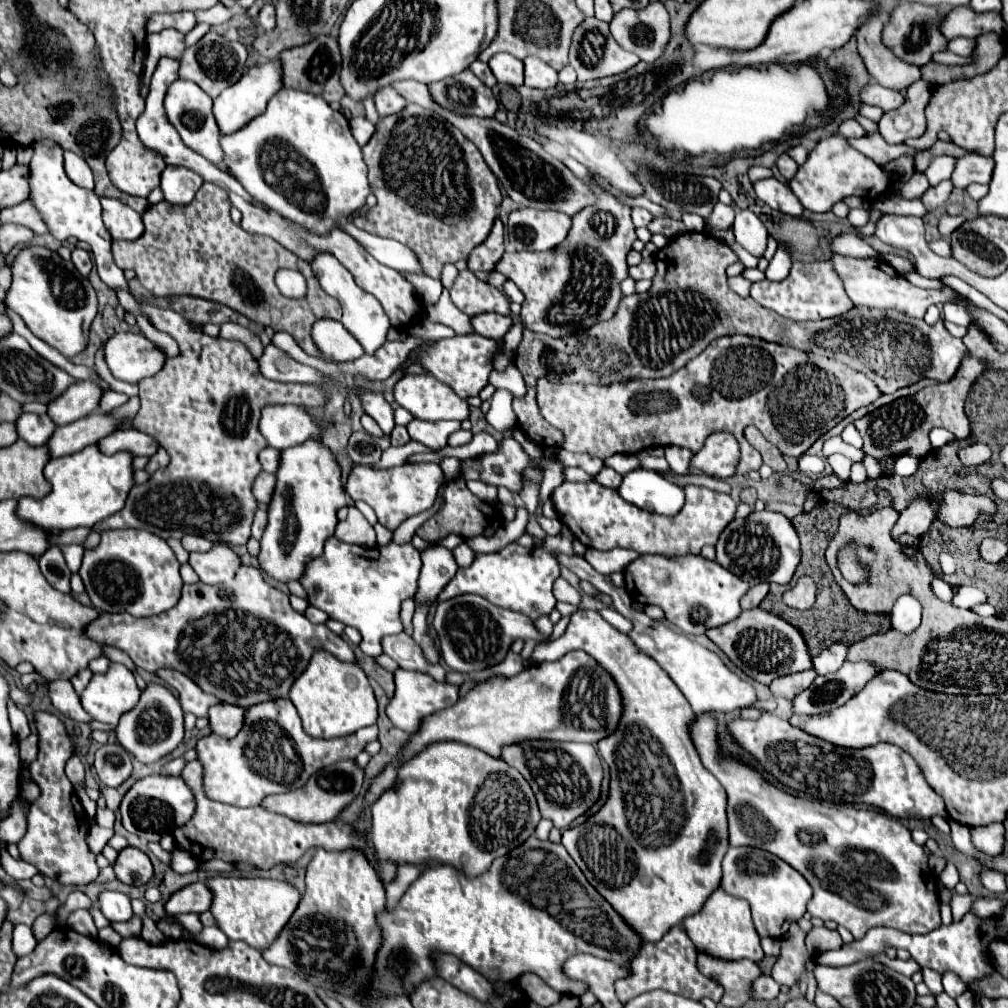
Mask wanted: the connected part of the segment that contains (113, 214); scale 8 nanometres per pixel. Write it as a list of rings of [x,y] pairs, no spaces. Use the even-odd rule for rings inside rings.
[[[103,197],[103,223],[113,239],[135,241],[145,231],[143,219],[137,211],[133,211],[119,199],[109,199],[109,197]]]

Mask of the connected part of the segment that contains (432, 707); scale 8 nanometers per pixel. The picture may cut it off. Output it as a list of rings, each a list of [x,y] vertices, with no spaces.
[[[397,669],[395,671],[395,697],[391,699],[391,703],[387,705],[387,715],[391,719],[391,723],[407,733],[415,733],[421,725],[421,721],[427,715],[433,715],[441,709],[447,707],[447,695],[449,695],[449,707],[459,699],[459,685],[449,685],[449,683],[439,683],[435,681],[431,675],[427,673],[419,673],[419,671],[403,671]]]

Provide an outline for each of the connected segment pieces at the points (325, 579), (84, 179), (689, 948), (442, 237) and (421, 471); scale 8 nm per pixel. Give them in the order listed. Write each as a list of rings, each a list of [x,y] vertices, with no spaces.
[[[333,535],[325,543],[325,553],[307,565],[307,571],[301,577],[301,583],[309,593],[311,605],[323,609],[331,619],[357,627],[363,635],[361,651],[369,657],[379,657],[379,655],[383,655],[381,639],[385,635],[399,633],[399,607],[401,607],[403,599],[413,597],[417,593],[419,569],[421,569],[421,557],[413,545],[397,545],[395,541],[391,541],[387,547],[363,549],[359,545],[343,543]]]
[[[65,151],[65,171],[75,185],[79,185],[83,189],[93,189],[95,187],[93,185],[93,173],[91,173],[87,161],[81,159],[79,155],[71,153],[71,151]]]
[[[681,925],[673,927],[661,941],[649,943],[639,951],[639,955],[633,959],[633,965],[631,965],[631,969],[633,969],[631,977],[619,979],[615,983],[617,999],[621,1003],[627,1003],[629,999],[633,999],[633,997],[637,997],[645,991],[663,989],[663,991],[669,991],[669,993],[675,993],[675,995],[683,995],[687,999],[699,1001],[703,997],[709,997],[715,1003],[719,1003],[719,999],[723,995],[723,987],[719,983],[715,983],[713,979],[707,979],[705,975],[699,973],[695,955],[697,955],[695,945],[691,943],[689,937],[685,937],[685,929]]]
[[[407,105],[401,113],[379,119],[375,127],[375,135],[363,147],[363,159],[369,167],[369,187],[377,197],[377,205],[365,215],[355,217],[353,223],[371,235],[395,239],[411,247],[419,257],[423,273],[439,279],[445,263],[467,259],[471,249],[487,239],[501,203],[499,181],[487,167],[479,149],[457,127],[443,119],[427,123],[423,109],[417,105]]]
[[[407,463],[387,471],[373,471],[365,465],[353,465],[345,483],[345,491],[353,501],[365,501],[371,505],[379,523],[395,531],[407,517],[431,509],[443,481],[443,471],[437,463]]]

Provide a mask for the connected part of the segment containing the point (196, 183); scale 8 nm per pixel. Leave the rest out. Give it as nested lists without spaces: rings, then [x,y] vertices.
[[[169,165],[163,171],[163,193],[169,203],[189,203],[199,187],[203,185],[203,177],[187,167]]]

